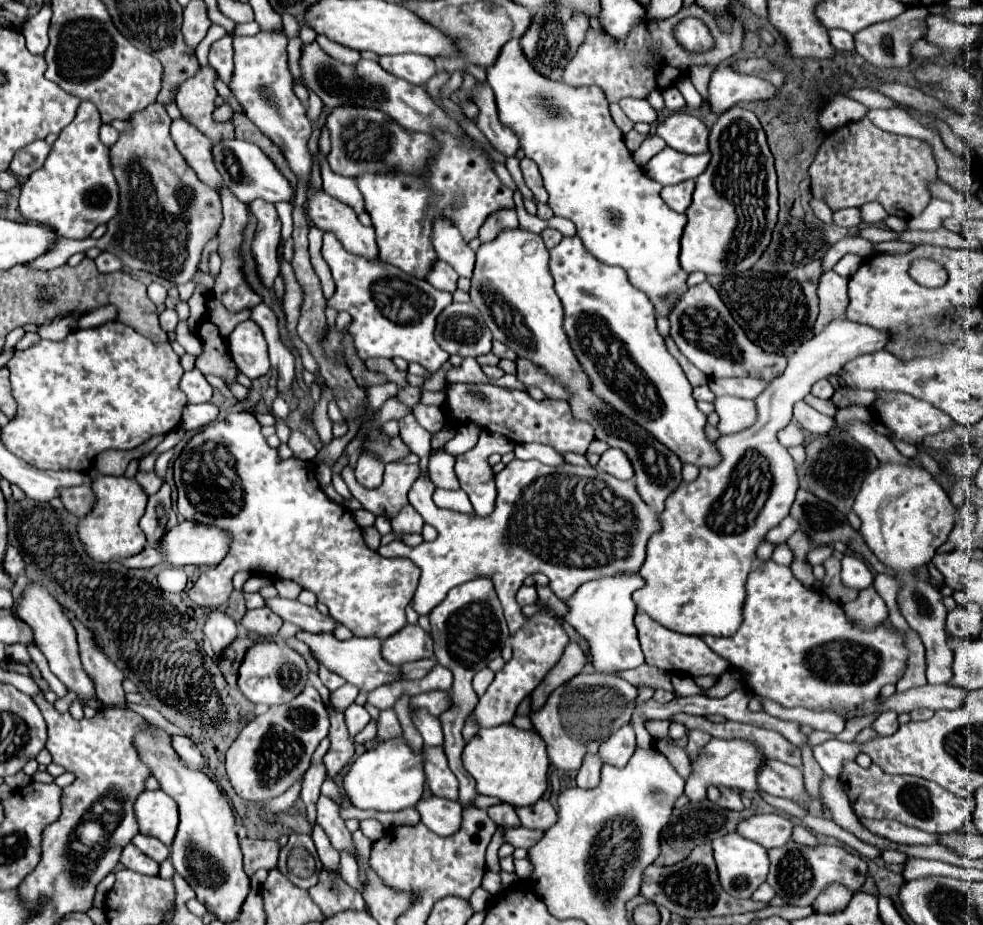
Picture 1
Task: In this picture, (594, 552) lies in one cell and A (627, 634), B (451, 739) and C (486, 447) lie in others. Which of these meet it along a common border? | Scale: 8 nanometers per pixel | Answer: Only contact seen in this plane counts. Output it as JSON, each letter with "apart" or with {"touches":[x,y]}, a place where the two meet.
{"A":{"touches":[598,578]},"B":{"touches":[495,592]},"C":{"touches":[494,502]}}

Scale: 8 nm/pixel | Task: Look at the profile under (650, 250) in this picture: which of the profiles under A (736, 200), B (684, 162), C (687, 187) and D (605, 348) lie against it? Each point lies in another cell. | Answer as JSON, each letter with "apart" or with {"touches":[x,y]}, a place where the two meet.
{"A":{"touches":[680,246]},"B":{"touches":[652,179]},"C":{"touches":[668,205]},"D":{"touches":[618,267]}}

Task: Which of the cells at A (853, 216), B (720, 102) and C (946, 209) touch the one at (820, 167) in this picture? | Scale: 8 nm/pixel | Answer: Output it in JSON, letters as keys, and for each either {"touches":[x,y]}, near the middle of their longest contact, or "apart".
{"A":{"touches":[845,207]},"B":"apart","C":{"touches":[922,212]}}

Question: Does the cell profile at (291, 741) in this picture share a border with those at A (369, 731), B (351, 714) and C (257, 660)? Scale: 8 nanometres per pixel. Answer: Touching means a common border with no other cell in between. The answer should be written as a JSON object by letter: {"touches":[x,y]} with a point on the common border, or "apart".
{"A":"apart","B":"apart","C":{"touches":[292,698]}}

